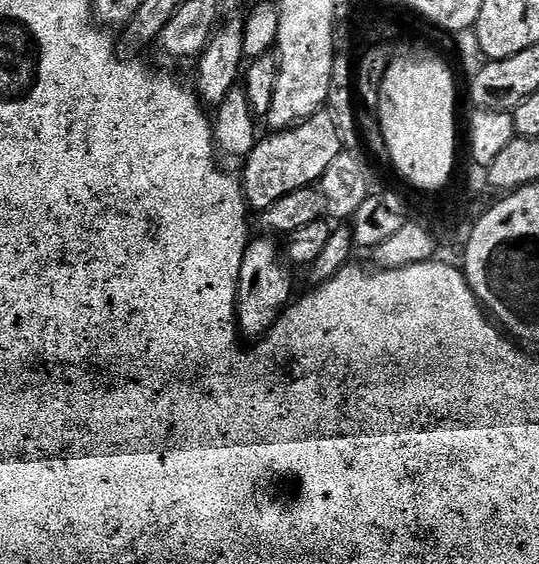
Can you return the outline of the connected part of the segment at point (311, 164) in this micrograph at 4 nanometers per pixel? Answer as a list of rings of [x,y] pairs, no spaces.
[[[328,109],[316,111],[309,119],[290,127],[288,131],[274,131],[266,136],[266,139],[265,136],[258,138],[251,153],[245,156],[245,175],[240,176],[245,202],[257,213],[275,205],[279,197],[295,193],[295,189],[314,186],[323,173],[327,173],[327,165],[331,165],[331,161],[335,161],[343,150],[335,117]]]

